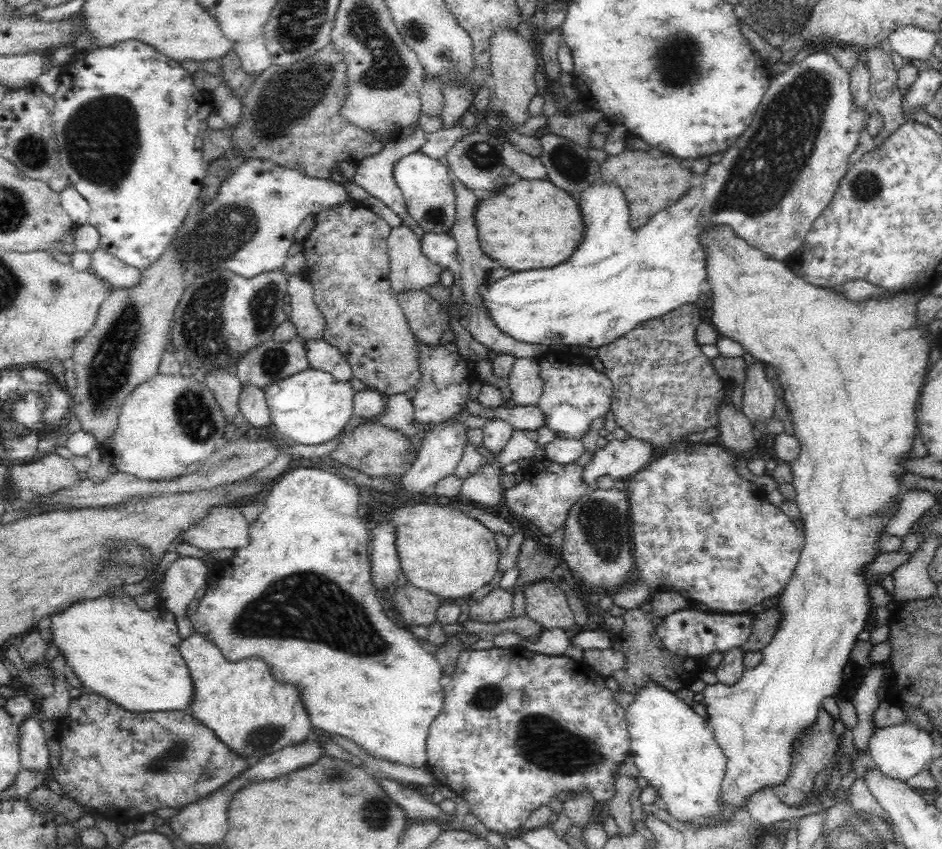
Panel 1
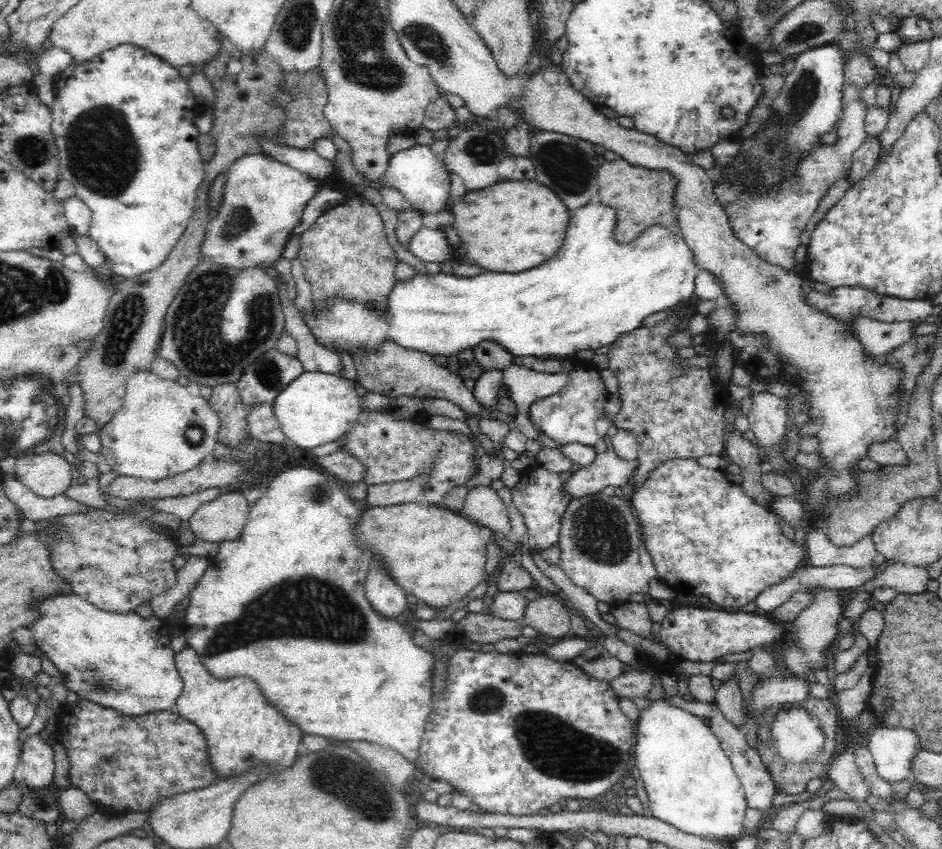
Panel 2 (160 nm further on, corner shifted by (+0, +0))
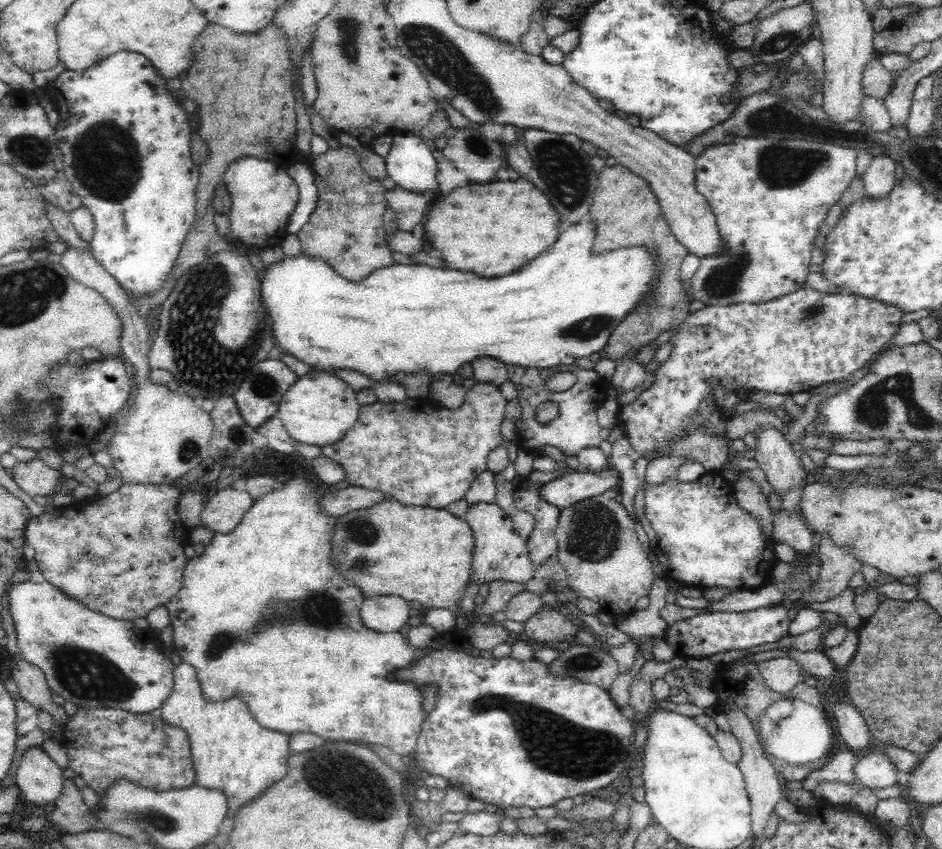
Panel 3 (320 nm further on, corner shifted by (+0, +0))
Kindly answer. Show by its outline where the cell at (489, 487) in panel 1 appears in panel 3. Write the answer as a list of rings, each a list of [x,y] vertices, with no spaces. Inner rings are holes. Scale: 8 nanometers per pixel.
[[[478,503],[469,507],[464,518],[471,528],[475,538],[475,548],[472,552],[472,567],[466,588],[473,584],[480,586],[495,580],[528,582],[534,576],[535,568],[527,553],[527,544],[514,531],[512,519],[496,503]]]

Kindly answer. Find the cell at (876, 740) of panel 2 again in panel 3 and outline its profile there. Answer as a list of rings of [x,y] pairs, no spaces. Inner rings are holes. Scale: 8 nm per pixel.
[[[868,754],[855,763],[855,776],[864,787],[886,788],[894,785],[897,771],[884,754]]]

